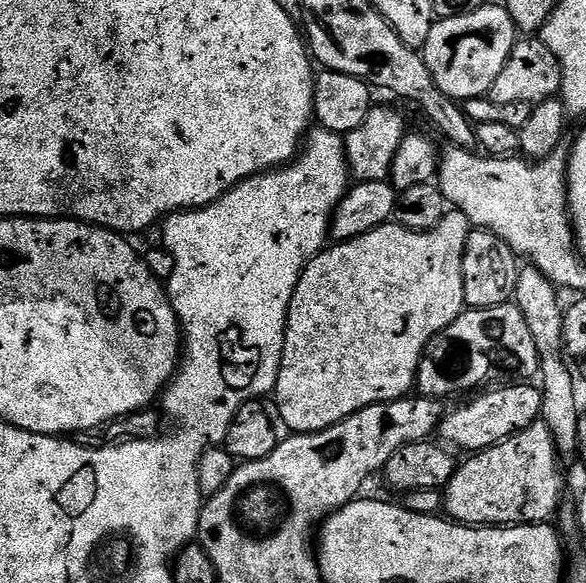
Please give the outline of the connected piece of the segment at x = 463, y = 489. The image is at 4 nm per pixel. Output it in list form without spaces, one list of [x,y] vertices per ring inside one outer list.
[[[540,421],[529,426],[526,431],[520,431],[518,435],[513,435],[509,439],[503,440],[501,443],[496,443],[493,447],[488,447],[486,451],[478,451],[470,454],[466,463],[462,462],[455,474],[451,477],[449,484],[443,488],[443,511],[452,522],[464,523],[466,527],[503,527],[506,525],[536,525],[539,523],[549,523],[550,520],[558,514],[561,503],[561,490],[565,487],[565,479],[561,476],[561,463],[559,452],[551,429],[547,429],[547,425]]]

